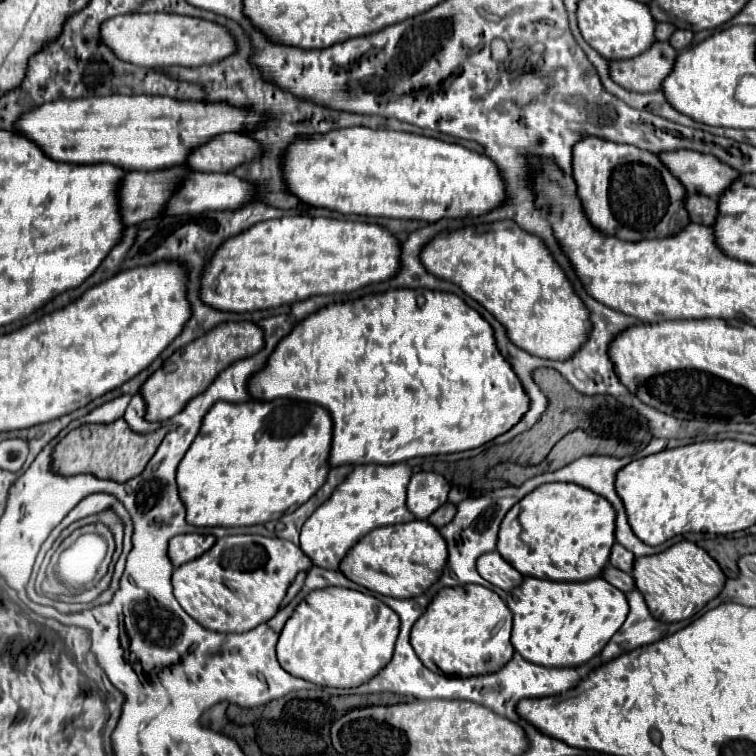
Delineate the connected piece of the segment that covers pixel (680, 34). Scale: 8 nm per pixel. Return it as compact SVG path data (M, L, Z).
M677 29L677 31L671 35L669 45L671 45L677 53L681 53L683 49L687 49L687 47L691 45L691 39L693 39L693 31L689 31L689 29Z

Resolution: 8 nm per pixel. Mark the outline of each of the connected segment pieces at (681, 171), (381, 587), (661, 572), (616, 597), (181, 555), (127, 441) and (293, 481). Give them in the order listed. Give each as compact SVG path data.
M679 149L675 153L657 153L657 157L679 177L687 193L701 193L707 197L717 197L723 193L739 173L729 165L707 153L691 153L689 149Z
M411 521L393 527L377 527L361 537L339 563L339 571L353 583L397 599L423 595L439 577L447 561L447 543L427 521Z
M679 541L663 553L637 557L635 569L631 571L637 591L643 595L651 615L663 623L683 621L699 613L707 601L717 597L725 585L725 575L717 561L707 555L701 547L691 541Z
M523 577L523 583L519 587L513 587L507 595L507 607L513 613L513 635L511 643L517 653L521 653L527 661L543 665L543 667L577 667L595 657L607 641L619 631L623 625L629 605L625 595L615 589L613 585L607 585L601 577L581 581L581 583L565 583L565 581L549 581L549 579L531 579Z
M197 533L175 535L169 541L169 559L173 567L181 567L183 563L203 555L207 549L213 547L213 543L215 543L213 535L197 535Z
M117 419L109 425L81 425L79 429L69 431L55 447L53 447L53 473L57 475L79 475L91 473L97 479L111 479L117 483L125 483L137 477L149 459L155 455L159 443L163 441L167 429L161 427L153 433L139 435L129 429L125 419Z
M275 399L247 403L215 403L201 421L201 429L177 467L177 489L187 509L187 523L195 527L263 525L301 507L327 479L333 421L329 413L305 401Z

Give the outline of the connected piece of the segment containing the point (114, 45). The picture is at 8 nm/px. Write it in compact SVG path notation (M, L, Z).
M127 13L111 17L101 25L101 41L111 51L115 51L121 61L147 69L163 69L171 65L209 65L225 59L235 51L233 37L221 25L175 13Z

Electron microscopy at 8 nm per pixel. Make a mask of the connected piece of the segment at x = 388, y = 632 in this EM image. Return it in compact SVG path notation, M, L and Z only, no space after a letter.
M325 587L311 591L295 607L295 613L289 617L289 621L285 623L279 635L277 659L281 667L293 677L327 687L359 687L367 683L371 677L375 677L391 661L397 635L399 635L399 617L385 603L361 591L353 591L345 587Z

